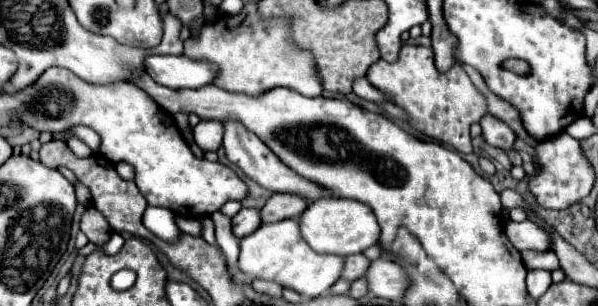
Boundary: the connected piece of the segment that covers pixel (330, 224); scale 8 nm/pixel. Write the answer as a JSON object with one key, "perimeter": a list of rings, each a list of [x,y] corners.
{"perimeter":[[[329,197],[329,201],[311,203],[305,209],[305,213],[299,215],[299,231],[301,237],[317,253],[329,253],[339,257],[361,253],[379,241],[379,225],[377,219],[373,217],[373,211],[367,205],[361,205],[353,199]]]}

